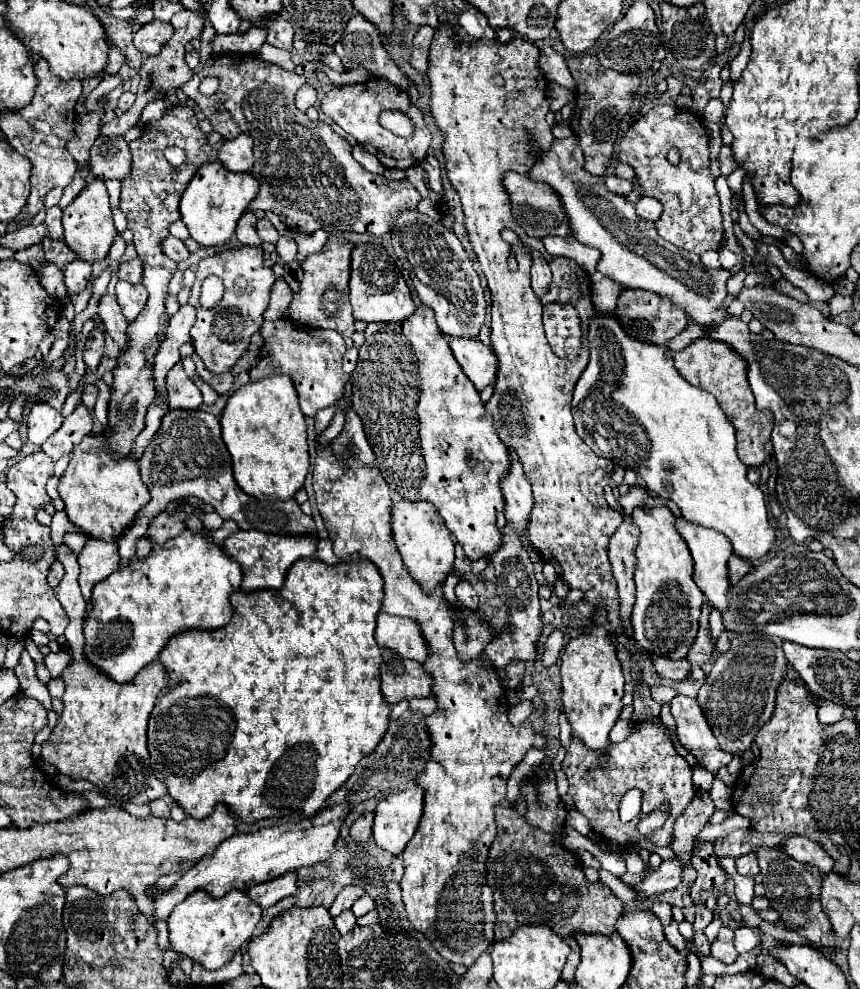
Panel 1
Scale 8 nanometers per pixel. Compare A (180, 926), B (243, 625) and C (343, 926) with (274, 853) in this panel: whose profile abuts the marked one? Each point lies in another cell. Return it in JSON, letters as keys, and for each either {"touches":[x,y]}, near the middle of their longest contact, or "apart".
{"A":{"touches":[208,894]},"B":{"touches":[313,814]},"C":"apart"}

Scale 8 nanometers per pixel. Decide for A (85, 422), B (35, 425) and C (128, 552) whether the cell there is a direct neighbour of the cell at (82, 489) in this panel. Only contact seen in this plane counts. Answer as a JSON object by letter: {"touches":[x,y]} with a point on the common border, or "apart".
{"A":{"touches":[80,441]},"B":"apart","C":{"touches":[127,528]}}

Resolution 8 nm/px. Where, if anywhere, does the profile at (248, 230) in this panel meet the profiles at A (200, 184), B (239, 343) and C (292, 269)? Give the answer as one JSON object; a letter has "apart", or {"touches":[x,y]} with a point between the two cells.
{"A":{"touches":[238,221]},"B":{"touches":[251,245]},"C":"apart"}

